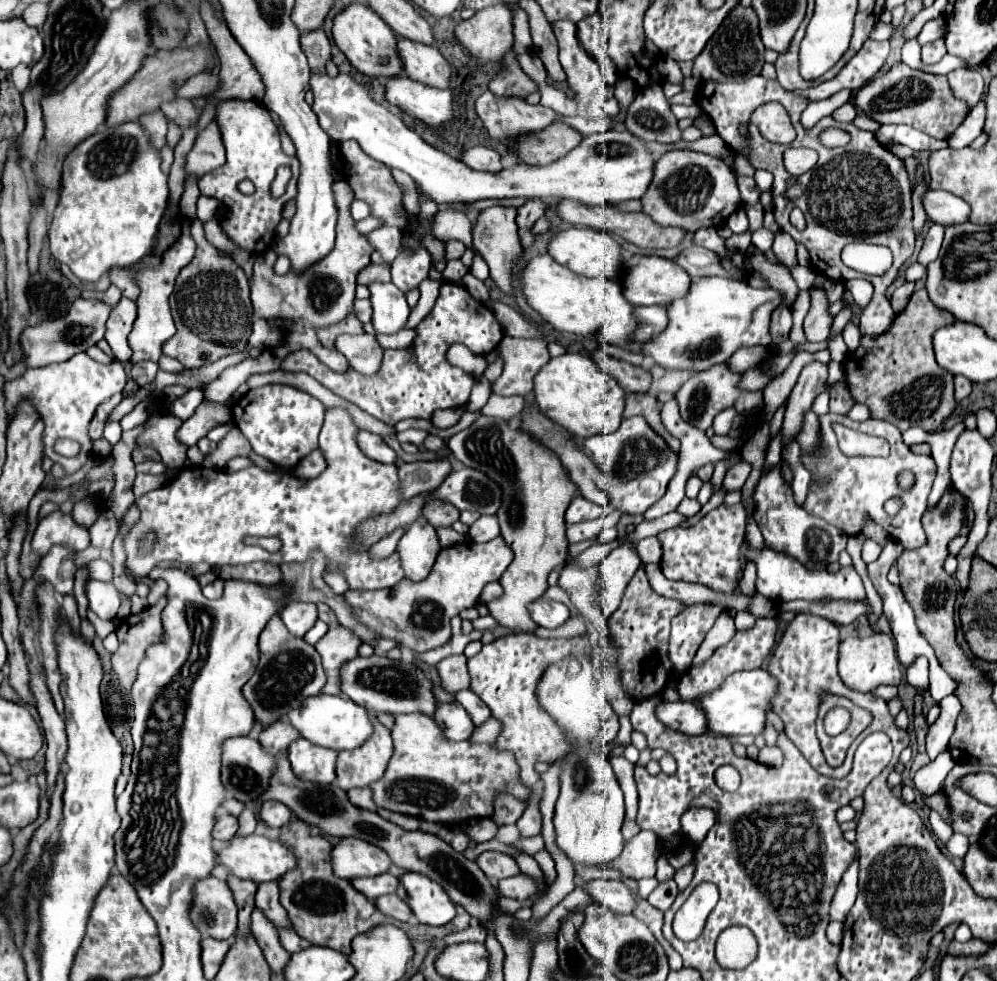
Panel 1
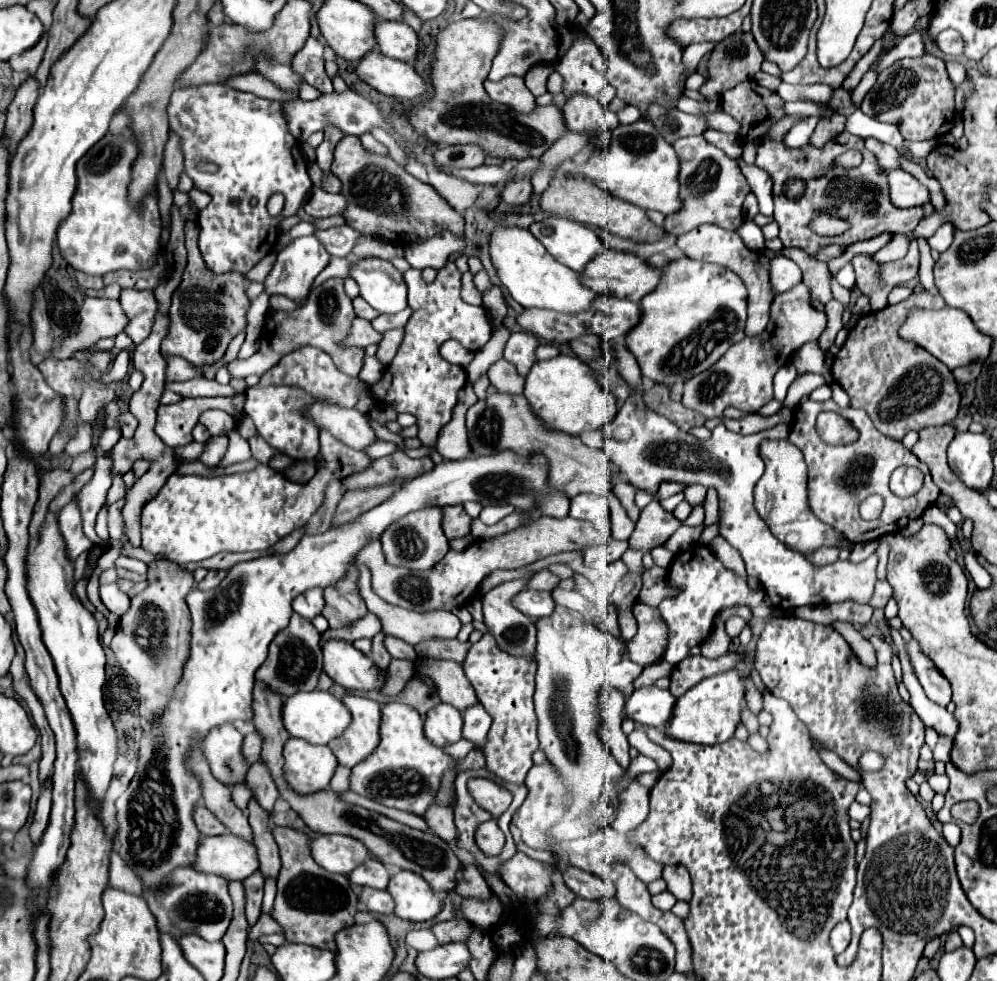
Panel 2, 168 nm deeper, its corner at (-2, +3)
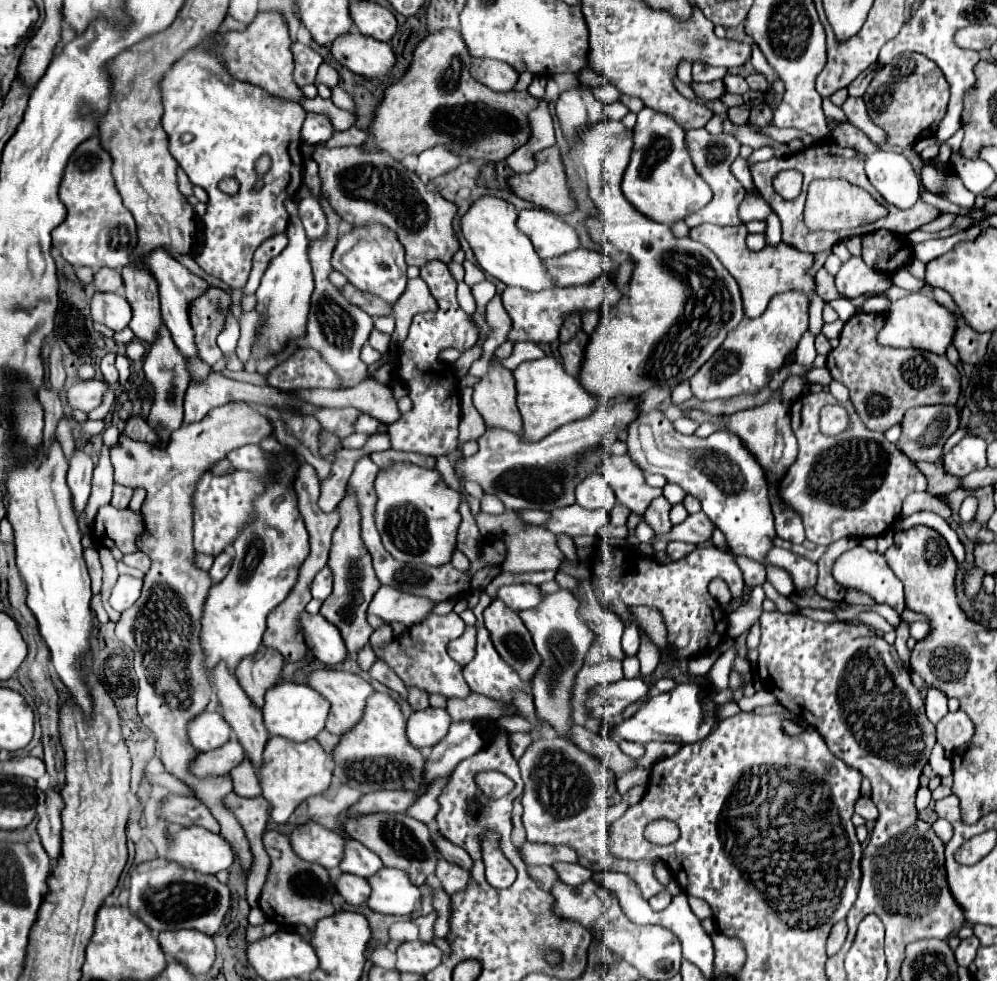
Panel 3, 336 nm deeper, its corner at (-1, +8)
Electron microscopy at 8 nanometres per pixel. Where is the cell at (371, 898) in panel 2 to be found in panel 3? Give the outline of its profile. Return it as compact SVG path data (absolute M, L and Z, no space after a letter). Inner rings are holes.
M341 874L333 884L335 884L335 890L345 898L345 902L353 906L363 904L367 900L367 894L371 892L371 888L367 886L367 880L355 874Z

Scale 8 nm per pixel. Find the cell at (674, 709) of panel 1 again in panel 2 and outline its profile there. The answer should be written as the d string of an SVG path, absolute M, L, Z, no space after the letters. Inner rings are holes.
M652 685L636 689L624 705L624 713L636 723L666 727L674 715L674 705L676 697L668 689L658 689Z

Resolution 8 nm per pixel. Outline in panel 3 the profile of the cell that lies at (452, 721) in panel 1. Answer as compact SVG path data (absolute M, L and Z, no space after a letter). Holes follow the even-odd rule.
M425 708L421 712L413 712L407 720L407 740L411 746L423 750L435 746L451 726L451 718L443 708Z

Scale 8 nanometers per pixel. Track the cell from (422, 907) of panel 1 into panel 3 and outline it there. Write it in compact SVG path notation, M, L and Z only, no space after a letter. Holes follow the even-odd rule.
M381 868L373 876L367 878L371 886L371 894L367 898L367 906L379 914L395 914L405 916L415 910L421 902L421 892L413 886L407 874L395 868Z

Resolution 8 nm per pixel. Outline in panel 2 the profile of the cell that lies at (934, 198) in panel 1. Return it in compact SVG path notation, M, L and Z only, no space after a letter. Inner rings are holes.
M886 169L890 199L896 207L918 207L930 203L930 191L916 177L902 169Z

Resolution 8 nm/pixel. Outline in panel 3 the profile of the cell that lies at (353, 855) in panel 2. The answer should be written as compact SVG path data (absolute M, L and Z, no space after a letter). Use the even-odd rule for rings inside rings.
M317 822L297 826L291 832L289 842L299 858L321 864L327 870L337 868L343 858L343 836L339 832L327 830Z

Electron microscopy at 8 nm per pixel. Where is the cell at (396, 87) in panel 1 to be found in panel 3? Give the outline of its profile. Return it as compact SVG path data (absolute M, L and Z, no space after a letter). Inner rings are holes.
M347 32L335 38L335 42L331 44L331 54L341 66L349 68L351 72L365 78L375 78L387 74L395 64L393 52L385 48L391 46L359 32Z

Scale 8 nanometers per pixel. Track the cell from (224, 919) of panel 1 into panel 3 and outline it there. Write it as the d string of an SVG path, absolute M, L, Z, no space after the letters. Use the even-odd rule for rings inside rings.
M163 858L141 862L131 872L129 910L153 932L193 928L203 934L215 934L227 908L229 888L215 876L207 876L195 870L183 870L181 866L175 866L175 862L167 862Z

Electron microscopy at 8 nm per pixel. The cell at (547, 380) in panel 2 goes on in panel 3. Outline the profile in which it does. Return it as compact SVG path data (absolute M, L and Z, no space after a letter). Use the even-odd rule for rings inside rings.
M549 356L519 364L513 370L513 378L517 382L517 408L523 416L523 430L519 438L525 442L535 442L537 438L545 438L559 426L589 416L599 404L599 400L593 394L589 394L579 384L577 378L565 372L561 362Z

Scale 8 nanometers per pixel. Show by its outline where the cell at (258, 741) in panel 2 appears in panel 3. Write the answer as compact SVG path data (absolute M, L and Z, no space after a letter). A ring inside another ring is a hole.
M233 738L225 746L209 752L197 752L195 758L189 762L191 774L197 778L207 776L229 776L229 772L245 758L243 746Z

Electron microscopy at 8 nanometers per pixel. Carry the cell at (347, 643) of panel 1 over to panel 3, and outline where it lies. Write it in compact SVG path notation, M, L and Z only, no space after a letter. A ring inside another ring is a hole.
M383 584L373 596L369 604L369 612L377 614L381 620L387 620L387 622L399 620L409 628L415 622L421 622L433 610L433 606L435 606L433 600L407 594L393 586Z

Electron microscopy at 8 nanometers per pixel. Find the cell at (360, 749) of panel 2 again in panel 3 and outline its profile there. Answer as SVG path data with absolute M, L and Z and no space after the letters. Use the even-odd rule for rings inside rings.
M313 670L307 674L307 684L329 700L329 716L325 728L335 736L345 734L363 714L363 706L373 688L357 674L343 670Z

